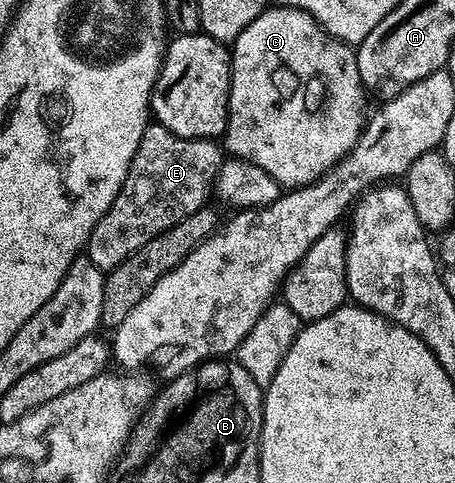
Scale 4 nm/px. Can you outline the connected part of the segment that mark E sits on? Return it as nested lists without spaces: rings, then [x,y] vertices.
[[[147,125],[140,140],[140,148],[136,148],[128,176],[122,182],[116,200],[112,200],[112,208],[108,208],[108,212],[104,212],[104,216],[100,216],[100,220],[92,228],[92,236],[86,242],[85,257],[90,258],[92,264],[96,264],[96,268],[104,272],[115,270],[128,255],[136,252],[136,248],[148,244],[152,236],[164,232],[172,224],[184,220],[184,216],[207,205],[208,183],[217,175],[218,167],[224,161],[223,151],[220,146],[218,151],[218,146],[217,141],[209,138],[181,138],[164,126]]]

